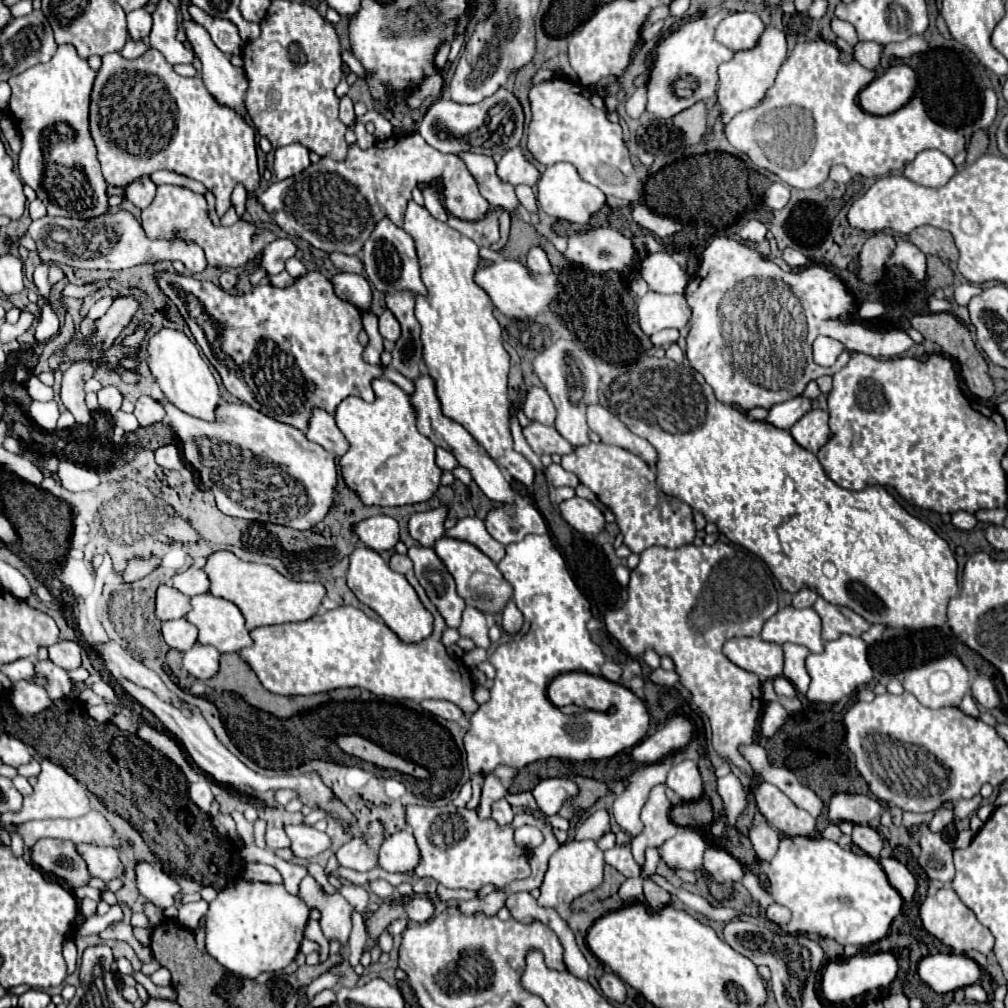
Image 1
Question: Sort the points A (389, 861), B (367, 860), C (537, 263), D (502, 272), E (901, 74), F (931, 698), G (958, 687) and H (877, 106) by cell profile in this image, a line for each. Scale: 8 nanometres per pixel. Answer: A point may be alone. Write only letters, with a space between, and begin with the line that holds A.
A
B
C
D
E H
F G

